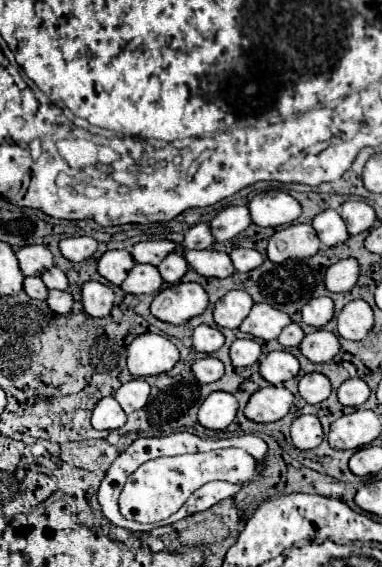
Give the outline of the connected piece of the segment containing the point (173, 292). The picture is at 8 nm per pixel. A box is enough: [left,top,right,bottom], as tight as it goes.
[150,284,208,324]

